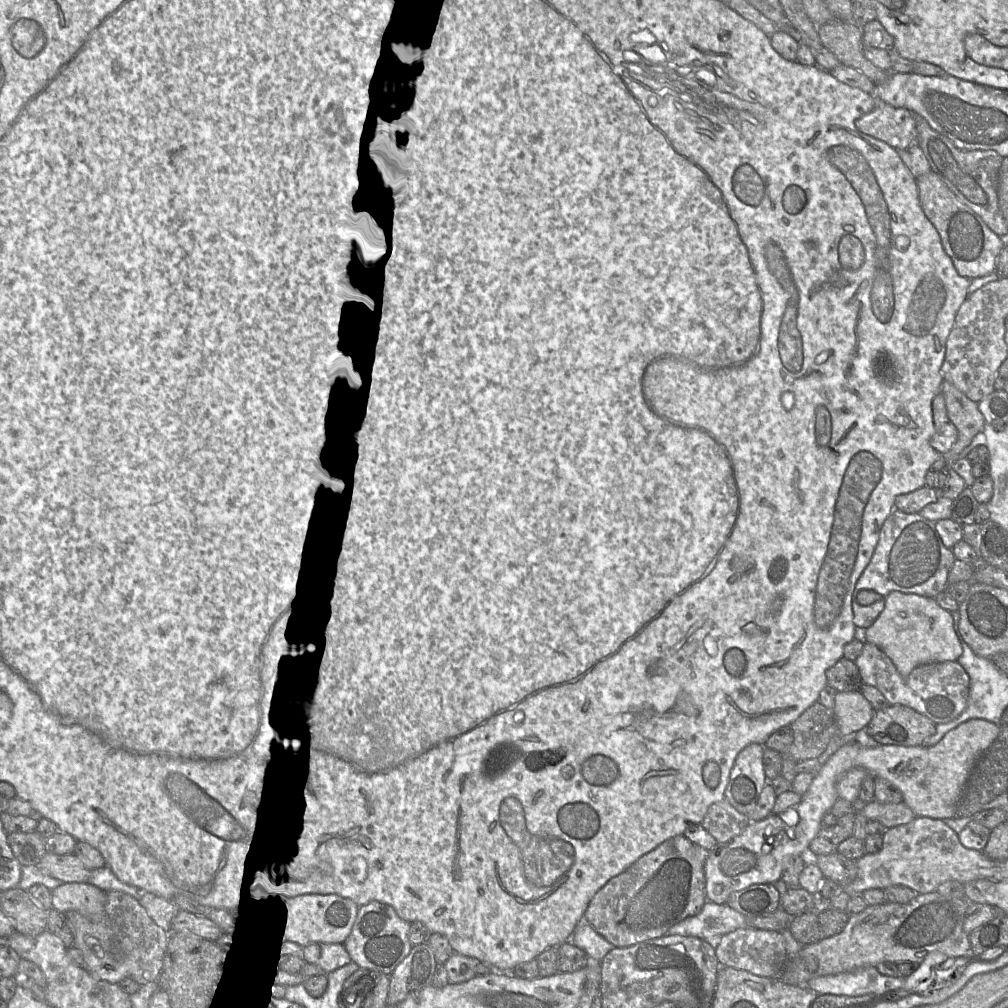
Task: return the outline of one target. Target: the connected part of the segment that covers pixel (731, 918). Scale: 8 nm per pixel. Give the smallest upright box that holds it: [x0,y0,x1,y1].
[666,901,749,949]

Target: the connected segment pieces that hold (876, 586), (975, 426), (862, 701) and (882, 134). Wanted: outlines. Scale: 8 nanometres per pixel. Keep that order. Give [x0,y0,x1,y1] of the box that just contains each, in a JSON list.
[[852,509,955,628],[941,381,985,465],[833,691,875,737],[855,103,918,150]]

